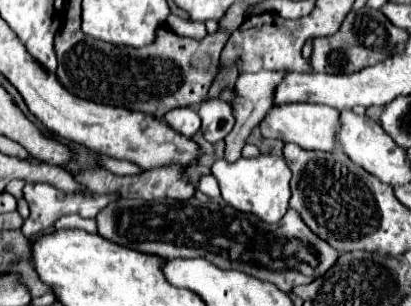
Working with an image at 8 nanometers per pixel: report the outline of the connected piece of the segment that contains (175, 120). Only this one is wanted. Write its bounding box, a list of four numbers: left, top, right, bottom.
[164,107,200,137]

